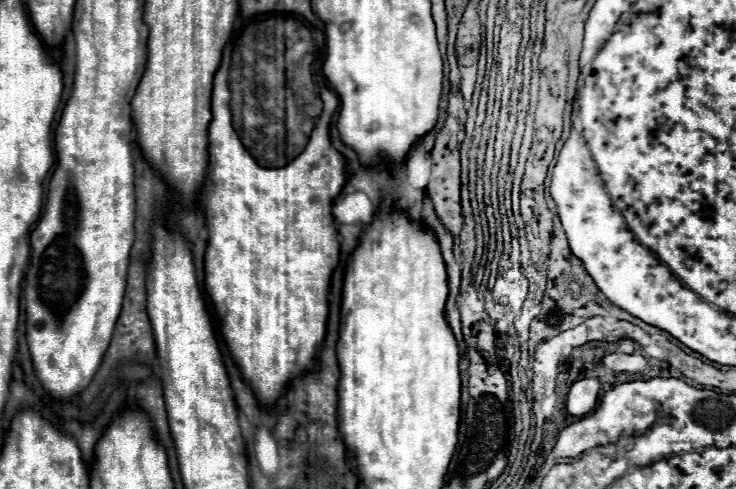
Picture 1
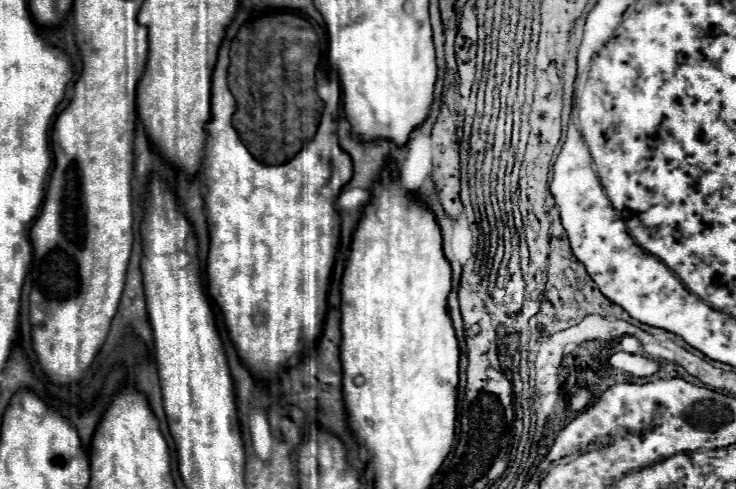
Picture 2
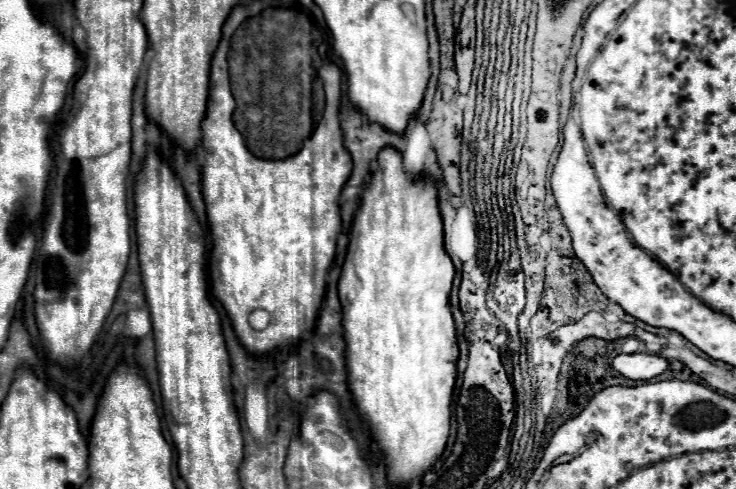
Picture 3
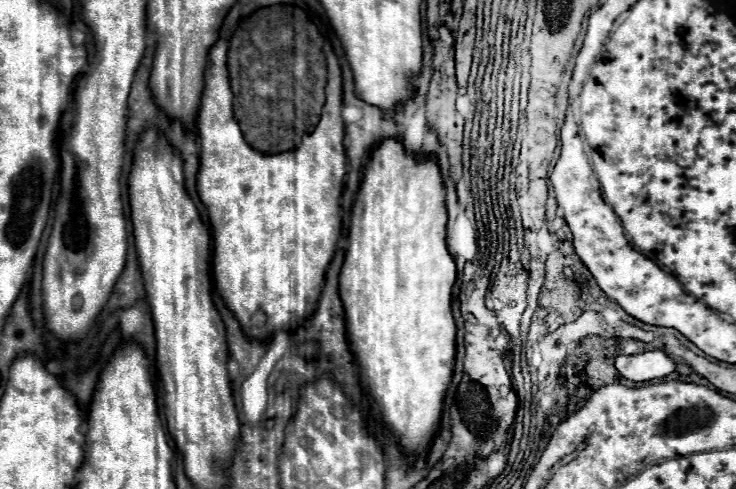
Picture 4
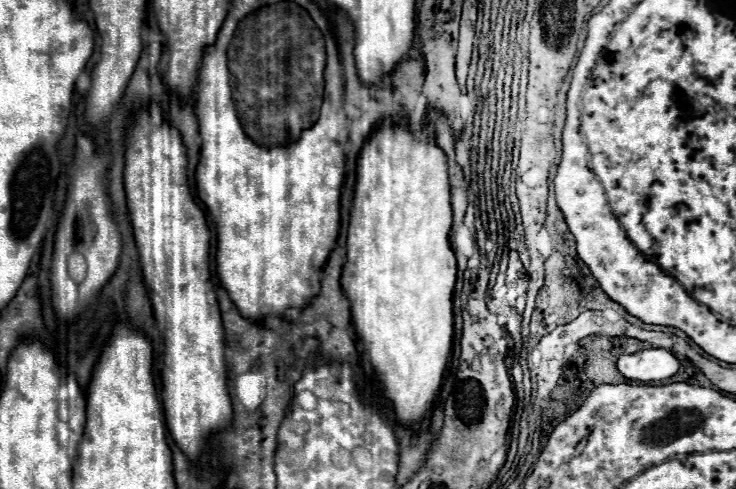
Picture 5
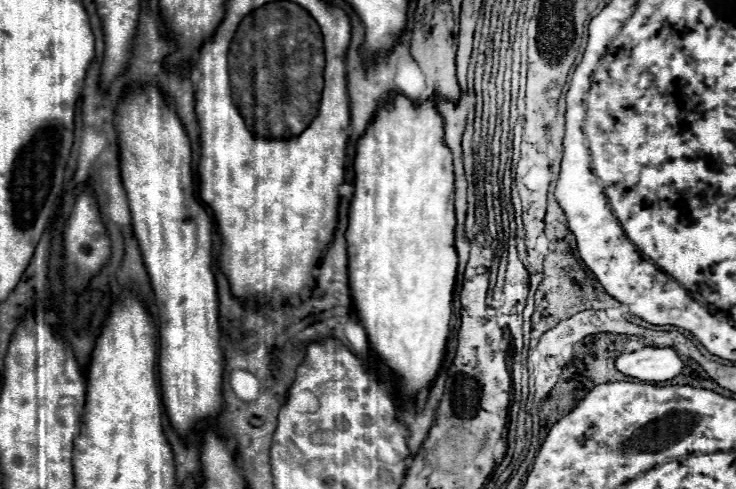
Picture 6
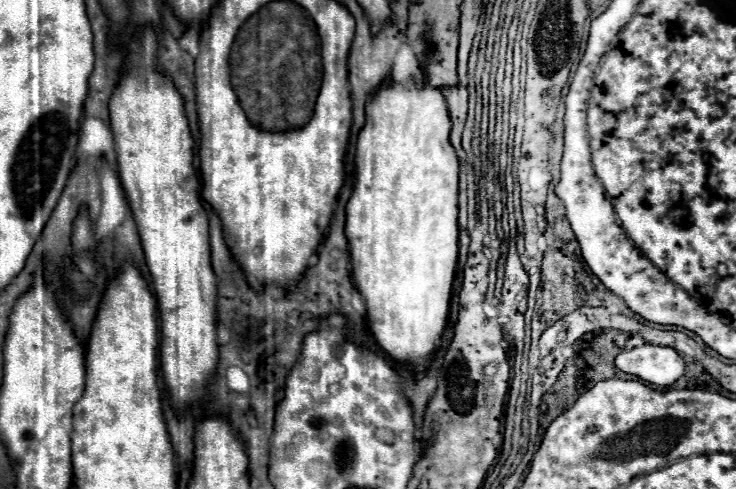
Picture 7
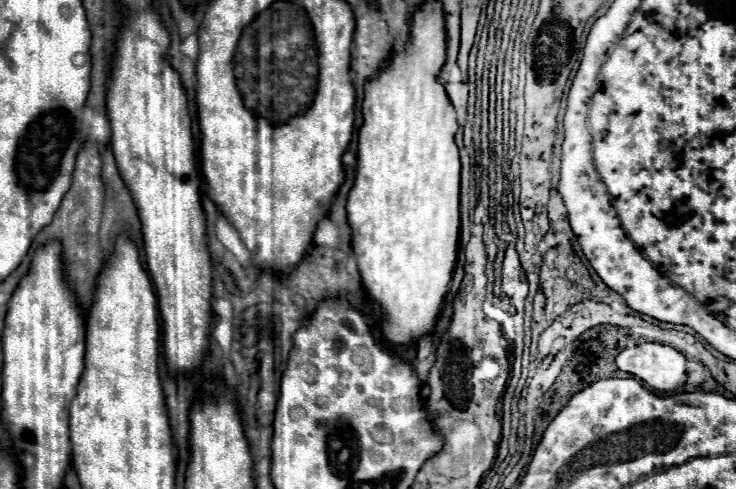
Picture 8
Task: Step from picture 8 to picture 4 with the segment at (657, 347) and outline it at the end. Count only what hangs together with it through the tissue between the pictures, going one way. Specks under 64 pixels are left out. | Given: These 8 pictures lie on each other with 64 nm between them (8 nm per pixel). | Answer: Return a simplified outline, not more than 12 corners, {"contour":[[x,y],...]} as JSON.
{"contour":[[662,350],[618,356],[614,366],[634,382],[674,372]]}

